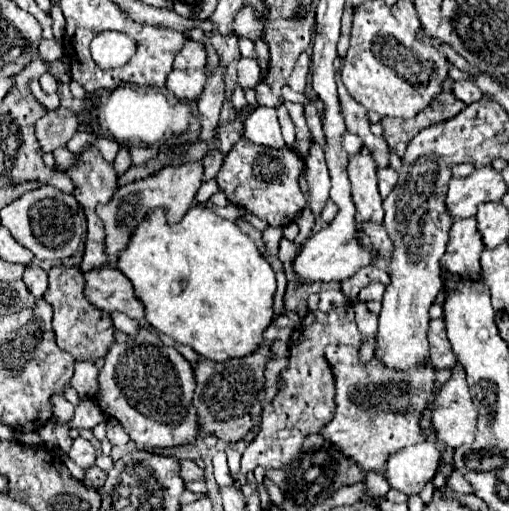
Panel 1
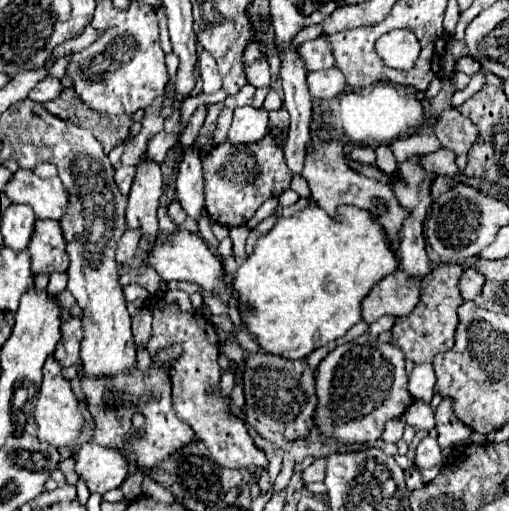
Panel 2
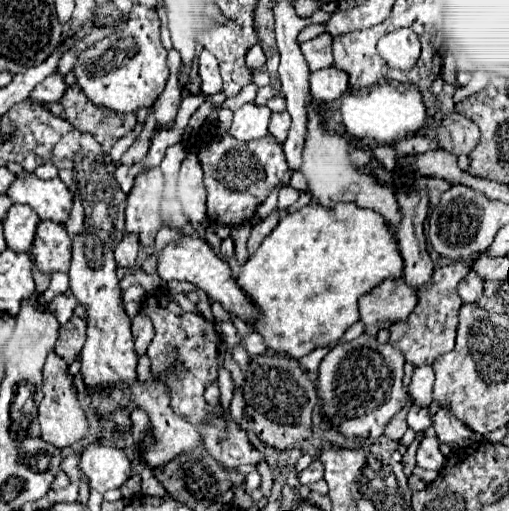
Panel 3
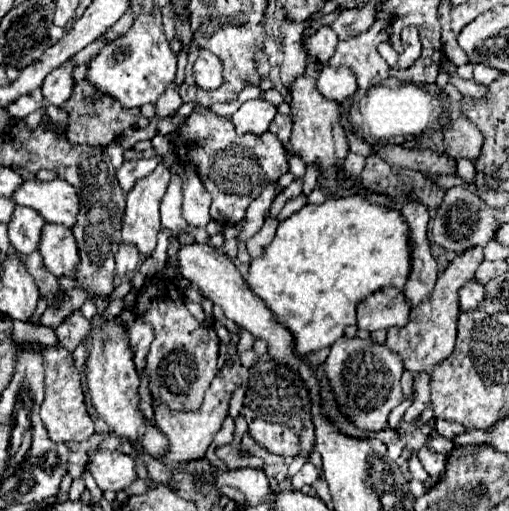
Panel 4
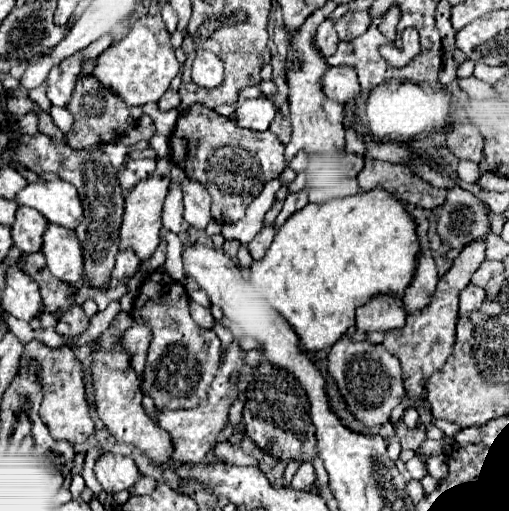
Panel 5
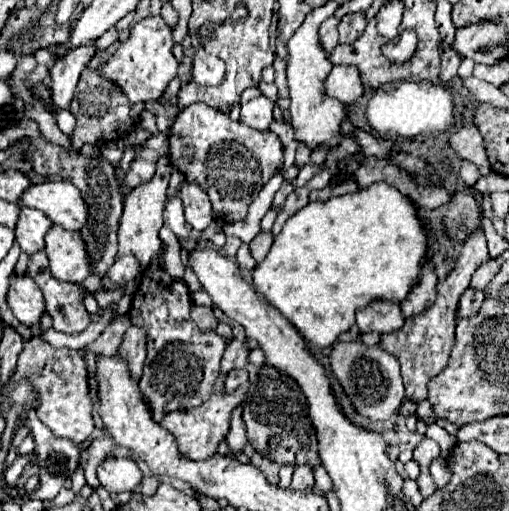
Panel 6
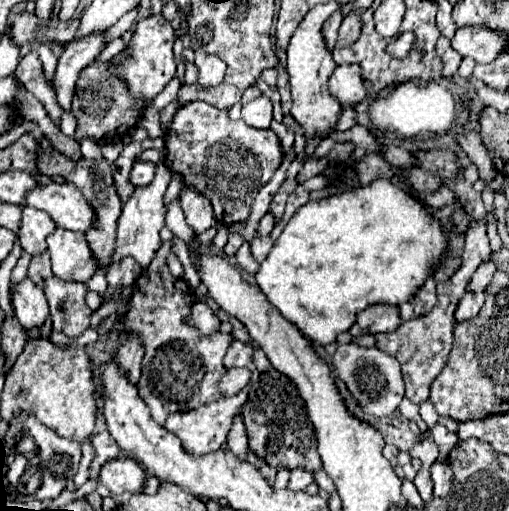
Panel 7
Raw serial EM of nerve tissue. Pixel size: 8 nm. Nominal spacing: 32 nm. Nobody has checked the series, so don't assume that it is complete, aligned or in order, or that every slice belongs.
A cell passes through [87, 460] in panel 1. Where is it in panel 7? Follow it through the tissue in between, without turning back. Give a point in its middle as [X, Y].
[441, 472]

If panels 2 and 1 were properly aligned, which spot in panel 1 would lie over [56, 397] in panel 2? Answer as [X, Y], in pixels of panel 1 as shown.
[452, 397]

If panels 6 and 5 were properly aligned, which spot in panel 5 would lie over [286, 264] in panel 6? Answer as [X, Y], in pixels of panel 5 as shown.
[286, 264]

